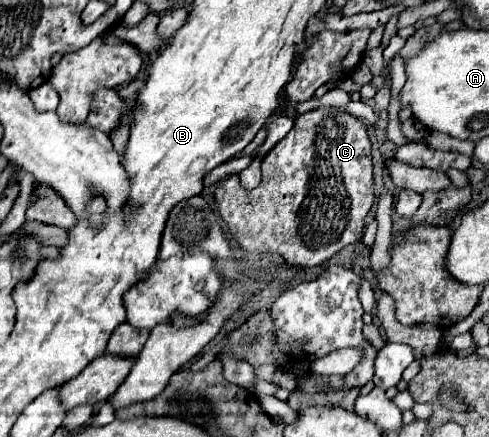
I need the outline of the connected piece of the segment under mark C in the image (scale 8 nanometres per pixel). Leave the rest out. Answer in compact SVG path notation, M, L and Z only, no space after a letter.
M316 108L316 110L310 110L302 116L298 116L294 120L294 126L292 130L286 134L286 138L282 138L262 160L262 182L258 188L254 190L244 190L238 182L238 176L228 176L226 180L222 180L216 190L214 190L214 202L218 206L218 212L222 216L222 220L226 222L230 234L234 236L236 244L240 248L244 248L246 252L250 254L278 254L282 256L286 262L290 262L290 266L300 266L300 268L310 268L310 266L318 266L318 264L324 264L326 260L330 260L334 254L338 254L344 246L348 244L356 244L362 236L362 228L364 228L364 222L366 222L366 216L372 208L372 202L374 202L374 178L372 178L372 158L370 158L370 140L368 140L368 134L366 134L366 126L354 118L352 114L344 112L344 110L338 110L338 108Z

